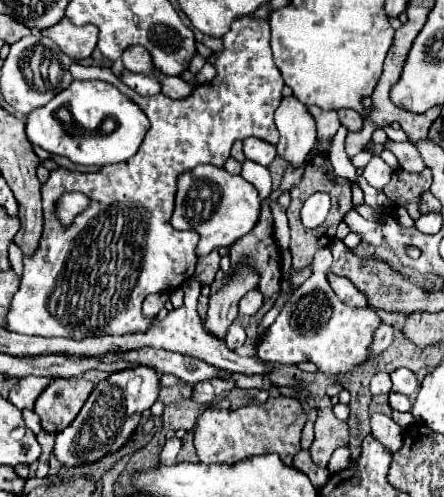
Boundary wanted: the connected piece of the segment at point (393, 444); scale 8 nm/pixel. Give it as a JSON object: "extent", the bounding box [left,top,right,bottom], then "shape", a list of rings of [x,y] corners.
{"extent":[372,414,402,452],"shape":[[[372,414],[372,436],[380,440],[390,452],[396,452],[402,446],[402,428],[386,414]]]}

